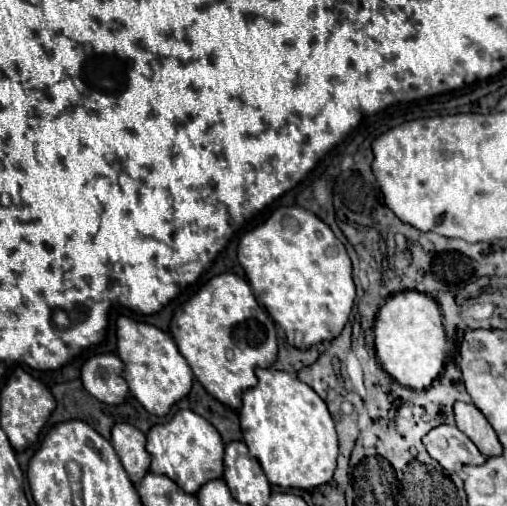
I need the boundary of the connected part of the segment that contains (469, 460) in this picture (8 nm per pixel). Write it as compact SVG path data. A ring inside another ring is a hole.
M436 426L424 436L428 454L446 470L458 472L468 464L484 464L486 456L474 446L474 442L456 426Z

